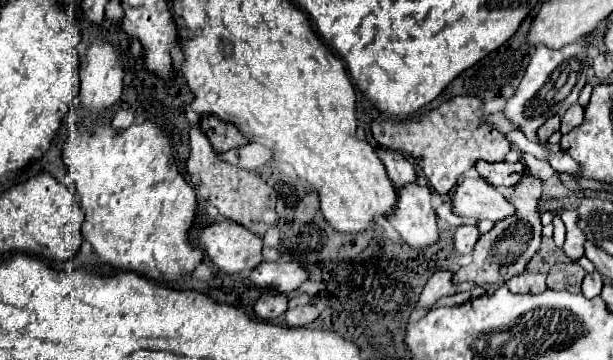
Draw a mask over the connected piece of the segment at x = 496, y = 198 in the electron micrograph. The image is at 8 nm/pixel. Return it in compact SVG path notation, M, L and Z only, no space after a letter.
M463 178L453 190L451 204L453 204L455 214L465 218L497 222L497 220L503 220L505 216L515 216L515 206L501 192L497 192L495 186L491 186L483 178Z

